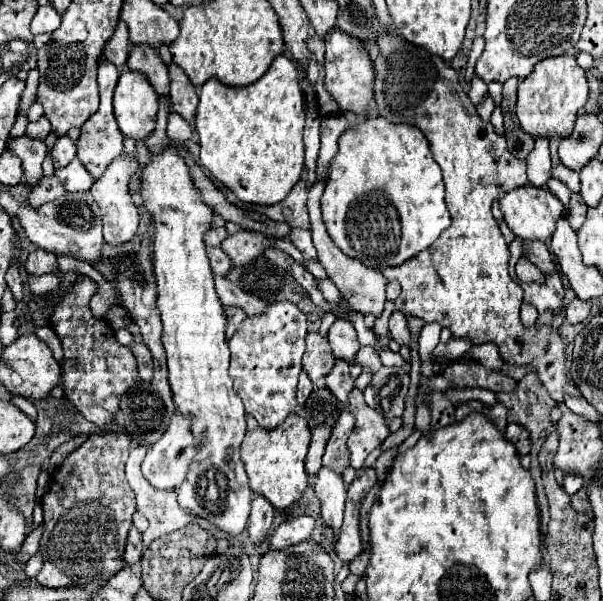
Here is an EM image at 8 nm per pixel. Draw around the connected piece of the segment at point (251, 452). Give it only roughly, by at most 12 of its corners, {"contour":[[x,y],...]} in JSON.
{"contour":[[246,415],[250,489],[284,511],[308,487],[308,423]]}

